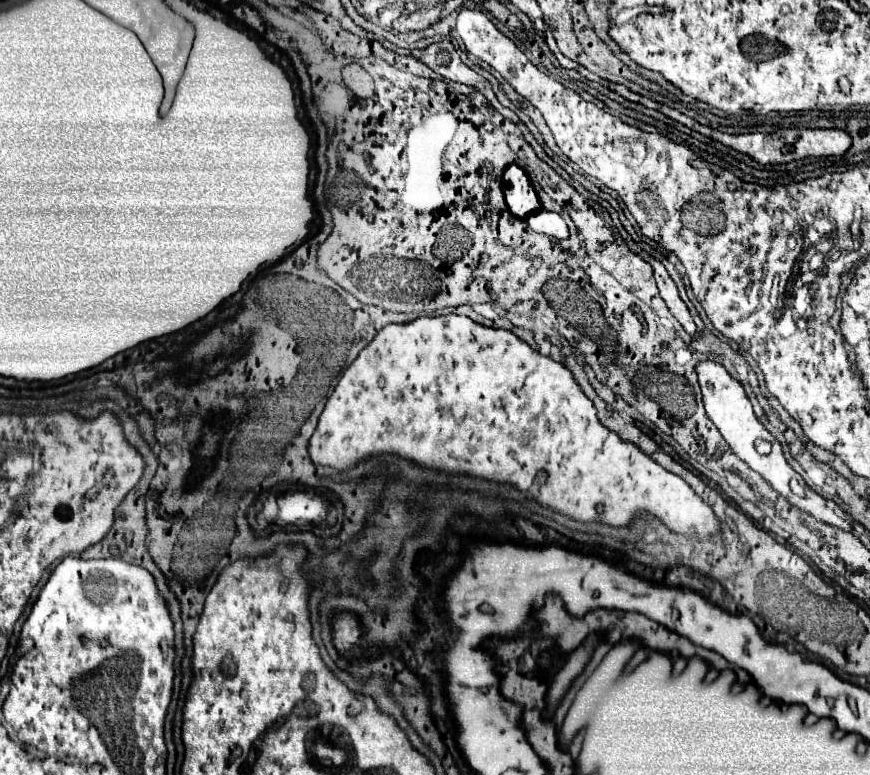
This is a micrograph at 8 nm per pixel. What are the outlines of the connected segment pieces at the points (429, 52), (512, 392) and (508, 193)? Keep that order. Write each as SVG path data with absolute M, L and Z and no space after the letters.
M439 40L423 50L405 50L405 48L397 48L399 54L403 56L415 56L417 60L421 60L423 64L427 64L433 72L437 72L439 76L459 82L459 84L467 84L477 88L491 104L499 102L495 98L495 92L491 90L491 84L479 76L477 72L473 72L469 66L465 66L457 54L457 50L453 48L453 44L449 40Z
M447 314L447 316L437 316L437 318L415 318L413 322L407 322L407 324L389 324L385 328L381 328L377 332L377 336L359 352L357 360L341 374L339 384L337 384L335 392L331 394L331 398L327 400L327 406L325 406L321 418L319 418L317 430L311 436L311 440L309 440L309 456L311 456L311 460L315 464L335 466L335 468L349 468L349 466L357 464L365 456L385 454L385 452L399 454L403 458L411 458L417 464L439 468L439 470L445 470L445 472L471 474L471 476L485 478L485 480L497 480L497 482L515 484L525 496L537 498L543 506L549 506L549 508L553 508L553 510L557 510L561 514L567 514L567 516L571 516L575 520L581 520L581 522L599 520L599 522L605 522L605 524L611 524L611 526L627 526L631 520L635 520L635 516L639 512L649 512L649 514L657 516L661 522L665 522L673 532L683 534L687 538L691 538L691 536L705 538L705 536L711 536L711 534L713 536L719 534L719 522L717 522L715 514L691 490L691 486L687 486L687 482L683 478L667 472L657 462L647 458L635 444L623 442L615 432L607 430L599 422L595 406L581 392L581 388L573 380L573 374L561 362L555 362L553 358L539 354L529 344L519 340L513 332L497 330L497 328L485 328L485 326L479 326L477 322L473 322L471 318L459 316L459 314Z
M515 164L503 174L503 194L509 210L517 218L525 218L531 214L531 210L541 210L541 202L531 186L529 176Z

